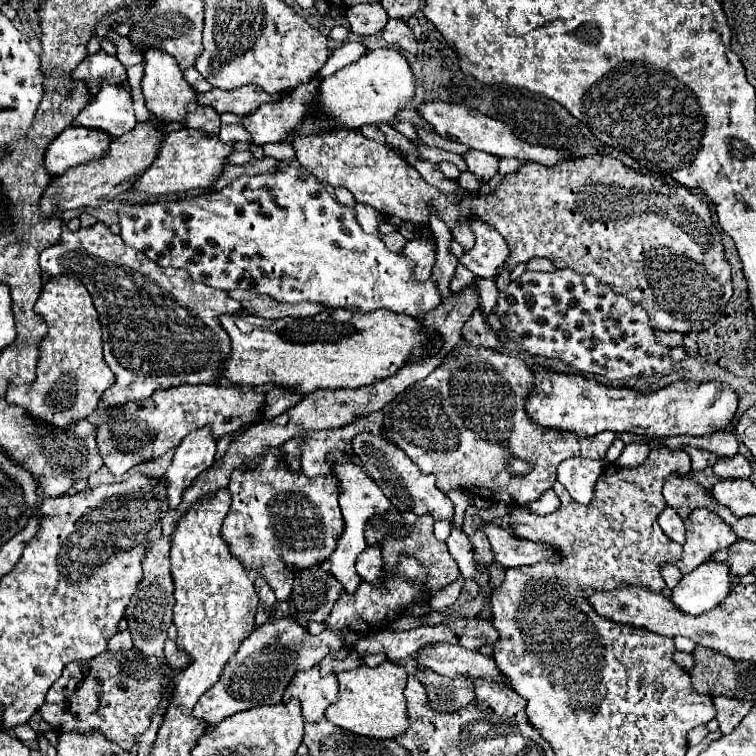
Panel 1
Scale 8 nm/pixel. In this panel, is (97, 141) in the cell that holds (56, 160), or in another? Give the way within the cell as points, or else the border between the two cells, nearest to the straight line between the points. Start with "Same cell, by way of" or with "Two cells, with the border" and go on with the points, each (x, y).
Same cell, by way of (52, 159)

